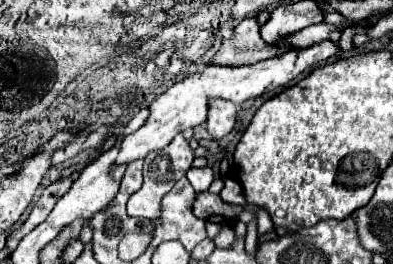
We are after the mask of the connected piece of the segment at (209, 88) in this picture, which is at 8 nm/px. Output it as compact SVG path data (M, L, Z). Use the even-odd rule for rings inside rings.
M323 41L323 43L311 45L307 49L289 51L285 55L281 55L281 57L273 57L273 59L267 59L267 61L261 61L261 63L255 63L255 65L229 67L229 65L213 65L213 63L209 63L203 69L199 69L199 71L187 75L185 79L177 81L173 87L169 87L163 95L159 95L151 103L149 121L139 131L135 131L133 135L127 135L123 139L117 163L131 163L131 161L137 161L137 159L145 159L145 155L149 151L165 147L177 133L205 123L209 101L225 99L225 101L233 101L237 105L245 103L247 99L255 99L255 97L261 97L263 93L277 91L277 89L289 85L307 67L323 63L323 61L327 61L329 57L333 57L337 53L339 53L339 49L337 49L337 45L333 41Z

